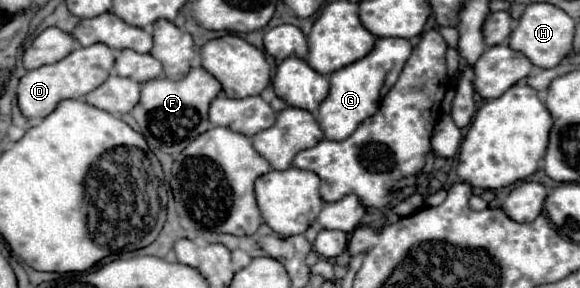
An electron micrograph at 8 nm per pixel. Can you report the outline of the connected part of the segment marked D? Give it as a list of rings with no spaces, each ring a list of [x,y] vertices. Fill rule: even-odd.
[[[93,44],[87,48],[77,48],[71,54],[67,54],[63,60],[55,62],[55,64],[47,64],[41,66],[37,70],[29,70],[17,86],[17,100],[19,100],[19,108],[23,112],[23,116],[37,120],[37,118],[45,118],[49,116],[55,106],[61,100],[67,98],[83,98],[85,94],[89,94],[91,90],[95,90],[97,86],[101,86],[107,76],[111,74],[115,64],[115,56],[113,50],[105,44]]]

